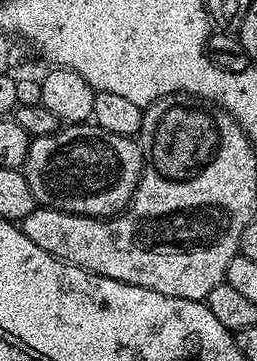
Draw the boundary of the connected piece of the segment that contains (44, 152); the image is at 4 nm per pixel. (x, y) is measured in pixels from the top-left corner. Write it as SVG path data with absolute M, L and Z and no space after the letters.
M95 123L69 124L45 136L33 136L32 145L26 154L23 174L34 190L34 198L41 208L53 208L79 216L116 216L123 212L132 200L134 190L144 169L144 155L139 143L131 136L110 134L96 127Z

